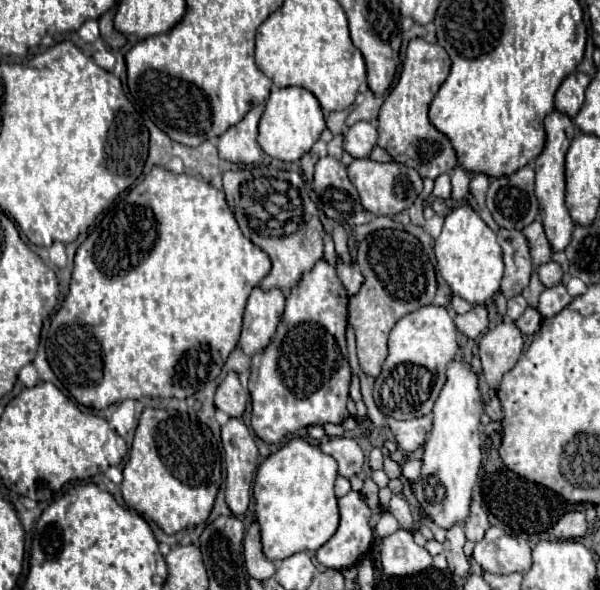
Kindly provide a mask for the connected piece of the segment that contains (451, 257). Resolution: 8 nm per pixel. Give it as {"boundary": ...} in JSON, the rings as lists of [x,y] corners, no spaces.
{"boundary":[[[470,205],[456,207],[446,215],[442,233],[434,245],[434,253],[440,273],[450,285],[452,293],[460,295],[468,303],[482,305],[500,289],[500,279],[504,271],[502,249],[496,241],[496,233],[480,219],[480,215]]]}

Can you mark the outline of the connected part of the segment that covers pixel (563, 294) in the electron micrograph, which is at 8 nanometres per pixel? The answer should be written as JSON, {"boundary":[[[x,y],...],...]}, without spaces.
{"boundary":[[[560,283],[560,285],[554,285],[554,287],[542,291],[538,311],[542,313],[542,317],[552,317],[552,315],[560,313],[570,301],[572,301],[572,297],[568,295],[566,287]]]}

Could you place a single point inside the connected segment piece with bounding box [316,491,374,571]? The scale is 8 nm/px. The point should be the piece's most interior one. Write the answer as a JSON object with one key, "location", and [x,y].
{"location":[354,538]}

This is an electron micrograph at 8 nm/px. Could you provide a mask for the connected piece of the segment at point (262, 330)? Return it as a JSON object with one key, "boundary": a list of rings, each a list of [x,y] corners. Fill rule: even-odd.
{"boundary":[[[254,289],[248,297],[242,335],[238,347],[246,357],[254,357],[262,353],[272,341],[278,321],[284,313],[284,295],[280,289]]]}

